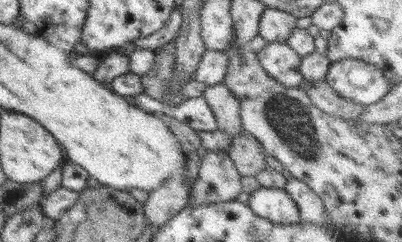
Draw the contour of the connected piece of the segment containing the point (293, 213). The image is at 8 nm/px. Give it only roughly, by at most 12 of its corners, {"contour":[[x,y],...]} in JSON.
{"contour":[[260,187],[247,204],[272,223],[301,222],[298,206],[283,189]]}

